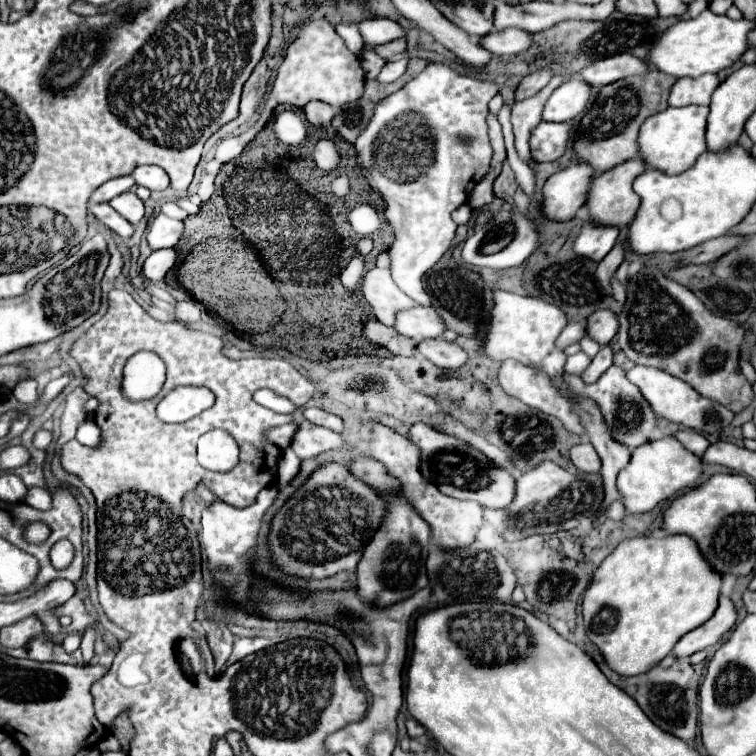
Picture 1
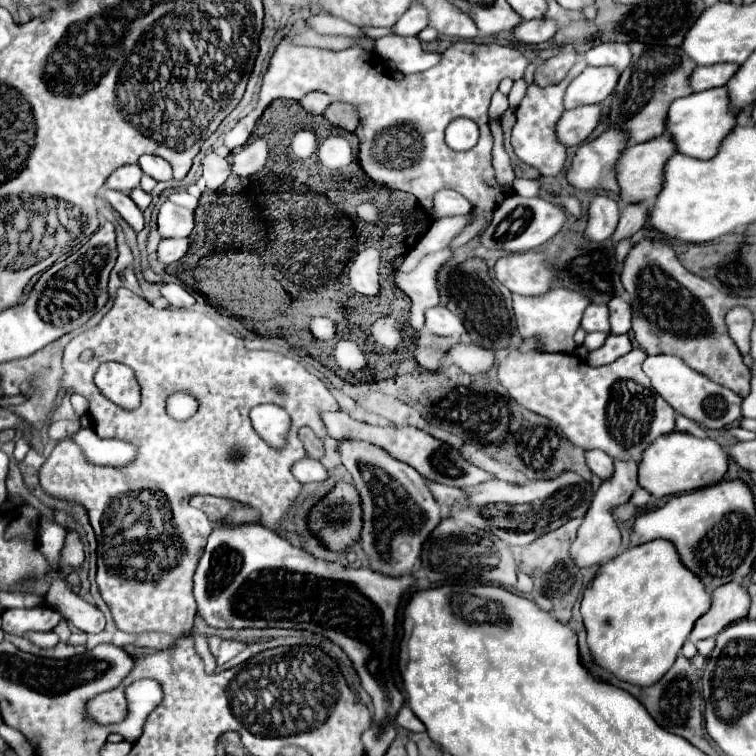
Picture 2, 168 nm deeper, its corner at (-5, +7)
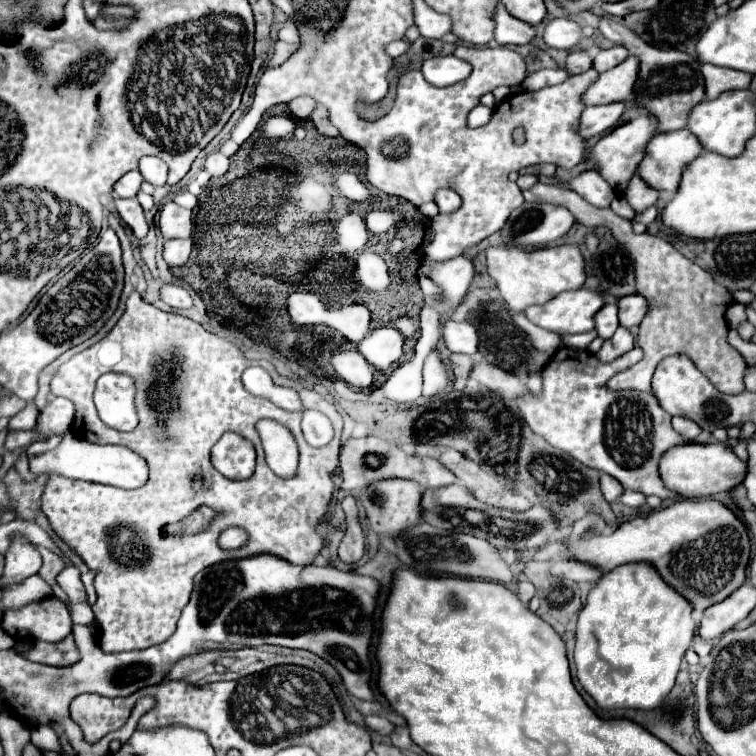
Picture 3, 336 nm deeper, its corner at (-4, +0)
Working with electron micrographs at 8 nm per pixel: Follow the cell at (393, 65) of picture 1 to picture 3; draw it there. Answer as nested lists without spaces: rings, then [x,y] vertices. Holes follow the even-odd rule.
[[[454,55],[432,57],[432,59],[424,61],[424,65],[422,65],[424,77],[436,87],[454,85],[454,83],[466,79],[466,75],[470,75],[470,71],[472,71],[472,65]]]

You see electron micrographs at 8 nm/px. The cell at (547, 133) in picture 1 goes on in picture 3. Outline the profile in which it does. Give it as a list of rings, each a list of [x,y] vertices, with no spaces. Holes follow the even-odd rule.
[[[608,103],[608,105],[586,107],[582,113],[582,119],[580,119],[580,135],[584,139],[590,139],[598,133],[604,133],[604,131],[616,127],[624,109],[626,109],[624,103]]]

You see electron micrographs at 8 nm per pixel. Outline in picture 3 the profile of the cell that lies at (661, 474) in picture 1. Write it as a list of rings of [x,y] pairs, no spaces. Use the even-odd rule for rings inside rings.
[[[684,443],[678,447],[672,447],[666,451],[666,457],[662,457],[660,463],[660,475],[666,483],[666,487],[674,489],[674,493],[682,497],[710,497],[714,493],[724,493],[734,489],[744,481],[748,473],[748,463],[742,461],[728,445],[724,443],[712,443],[712,445],[700,445],[700,443]]]

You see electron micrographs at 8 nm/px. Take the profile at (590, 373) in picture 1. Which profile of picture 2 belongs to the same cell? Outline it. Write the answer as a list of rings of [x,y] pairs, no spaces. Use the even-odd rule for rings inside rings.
[[[609,334],[605,344],[593,352],[589,352],[587,356],[587,364],[591,366],[605,366],[605,364],[611,364],[615,362],[619,356],[627,354],[631,350],[631,338],[627,334],[621,334],[621,336],[615,336],[615,334]]]

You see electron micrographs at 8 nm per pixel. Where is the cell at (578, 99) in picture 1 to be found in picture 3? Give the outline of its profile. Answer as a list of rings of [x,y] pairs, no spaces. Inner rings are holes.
[[[630,55],[626,61],[616,65],[614,69],[600,73],[598,81],[586,91],[586,105],[606,105],[606,103],[625,102],[634,98],[634,83],[638,79],[640,61]]]

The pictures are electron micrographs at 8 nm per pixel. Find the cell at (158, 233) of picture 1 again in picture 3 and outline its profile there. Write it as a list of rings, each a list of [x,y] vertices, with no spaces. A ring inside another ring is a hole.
[[[166,203],[160,211],[160,231],[166,239],[186,239],[192,235],[192,211]]]

